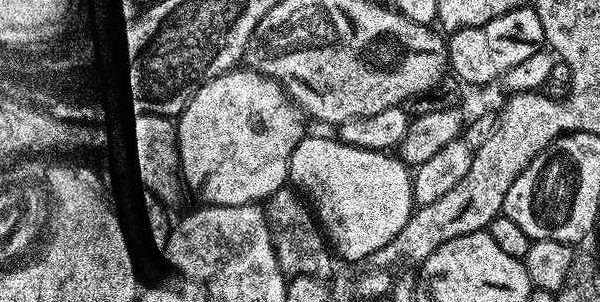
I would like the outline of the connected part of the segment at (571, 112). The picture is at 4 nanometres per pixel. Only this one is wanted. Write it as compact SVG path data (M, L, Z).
M572 84L563 100L552 100L547 93L538 90L514 92L510 96L501 115L498 114L490 139L474 152L469 172L435 201L439 205L441 246L449 239L486 230L492 219L500 216L507 189L532 159L560 135L583 132L583 125L579 125L579 101L575 101Z

